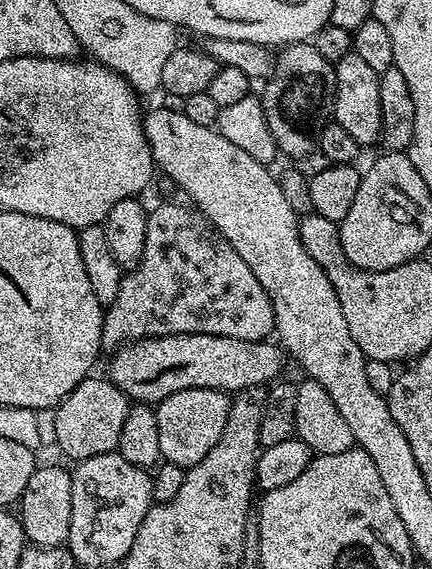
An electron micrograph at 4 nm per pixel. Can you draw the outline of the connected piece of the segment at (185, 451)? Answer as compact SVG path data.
M197 387L172 393L156 407L156 425L160 428L160 453L168 463L187 469L196 466L220 441L224 425L228 425L228 413L232 399L225 391Z

